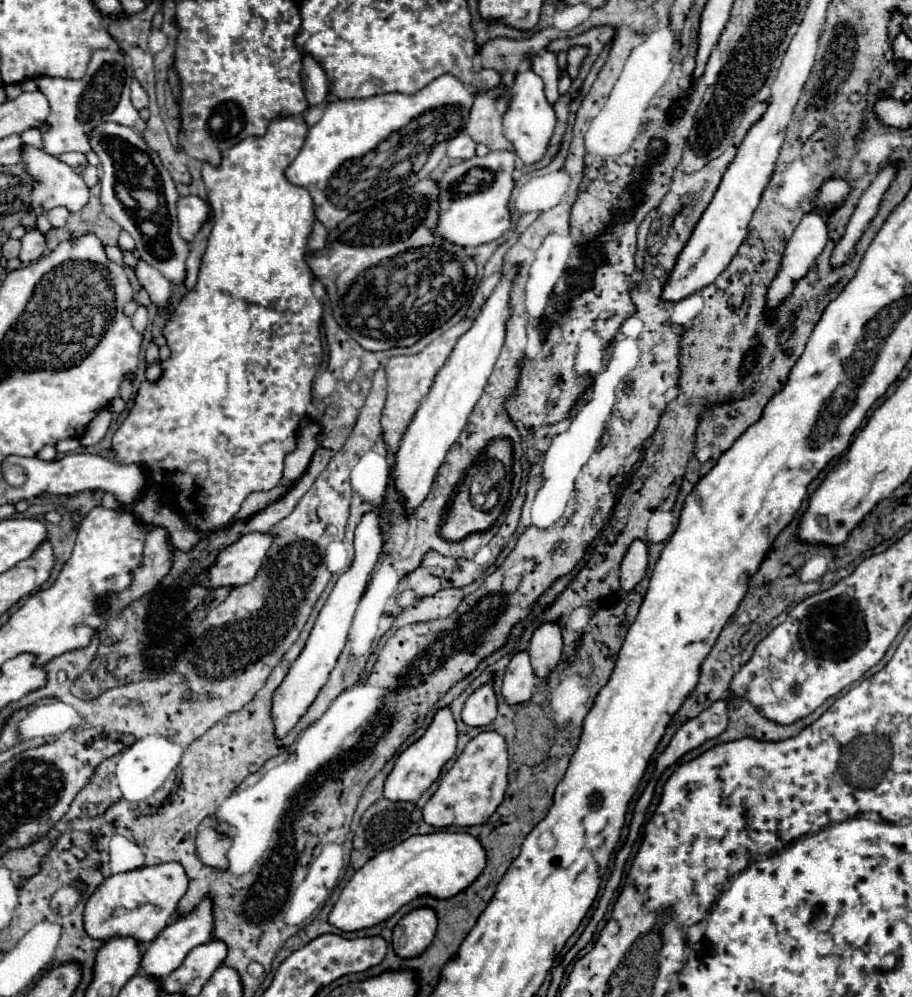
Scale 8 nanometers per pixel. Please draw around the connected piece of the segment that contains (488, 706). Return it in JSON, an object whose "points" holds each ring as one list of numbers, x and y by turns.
{"points":[[484,684,464,704,462,710,462,722,472,728,488,726,496,718,496,694,490,684]]}

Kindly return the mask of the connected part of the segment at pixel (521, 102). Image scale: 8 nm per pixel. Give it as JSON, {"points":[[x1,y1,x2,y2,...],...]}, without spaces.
{"points":[[530,68,526,72,516,74,516,82,510,88,510,96,512,96,510,106,504,112,504,136,512,142,518,158,526,166,532,166,532,164,540,162,548,150,554,126,556,126,554,108,548,104,548,100,544,96,542,78,538,78,538,74,534,74]]}

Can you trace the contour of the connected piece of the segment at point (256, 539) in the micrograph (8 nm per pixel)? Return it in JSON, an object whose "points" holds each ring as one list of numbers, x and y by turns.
{"points":[[270,532,244,534,234,546,230,546,230,550,218,554,214,570,202,574,198,582,210,582,210,586,242,586,252,582,262,568,272,542,274,536]]}

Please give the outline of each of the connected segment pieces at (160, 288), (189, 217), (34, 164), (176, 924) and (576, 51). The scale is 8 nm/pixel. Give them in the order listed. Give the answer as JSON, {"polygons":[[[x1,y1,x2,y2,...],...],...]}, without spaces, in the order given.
{"polygons":[[[138,260,138,262,140,262,138,270,136,270,138,282,150,294,152,304,156,304,158,308,164,308,172,296,170,282,166,282,166,278,162,278,162,274,158,274,158,270,154,270,150,264,144,264,142,260]],[[186,196,178,200,178,224,180,236,186,242,192,242,198,230,210,220,210,206,200,196]],[[24,146,22,160,24,160,30,176,34,180,38,180,38,186,30,194,30,210,20,220,20,226,24,226,26,230,36,230,36,218,40,214,48,212,50,208,56,208,56,206,64,206,70,212,82,210,86,206,86,202,88,202,88,186,68,164,64,164,64,162,56,160,54,156,46,154,46,152,38,150,38,148,32,148,32,146]],[[198,906,198,914,194,914,194,918,174,920,172,924,166,926,166,930,162,930,158,938,154,938,154,942,150,942,150,946,146,946,146,950,142,952,140,970,146,976,152,976,154,980,162,980,182,964,182,960,192,948,206,944,208,940,210,940,210,906]],[[574,46,574,48,570,48,570,50,568,50,566,74,568,74,572,80,578,76,578,72,580,72,580,66,582,66,582,62,584,62,586,54,588,54,588,48,586,48,586,46]]]}

